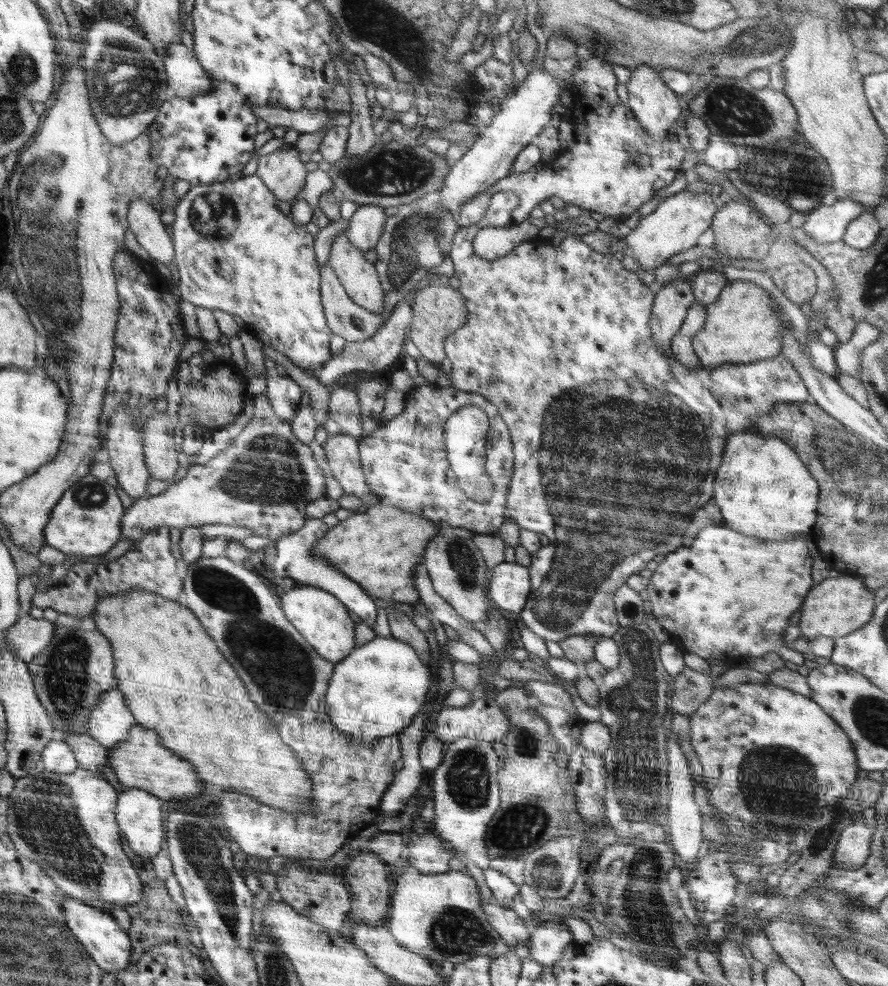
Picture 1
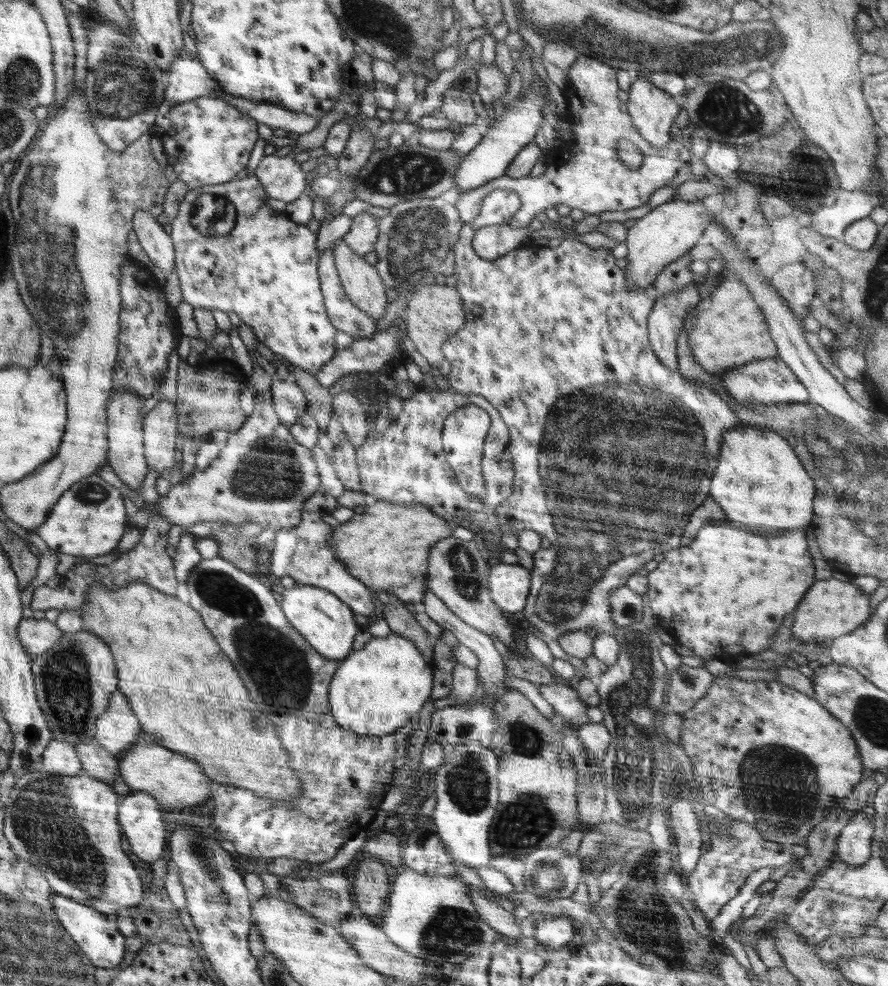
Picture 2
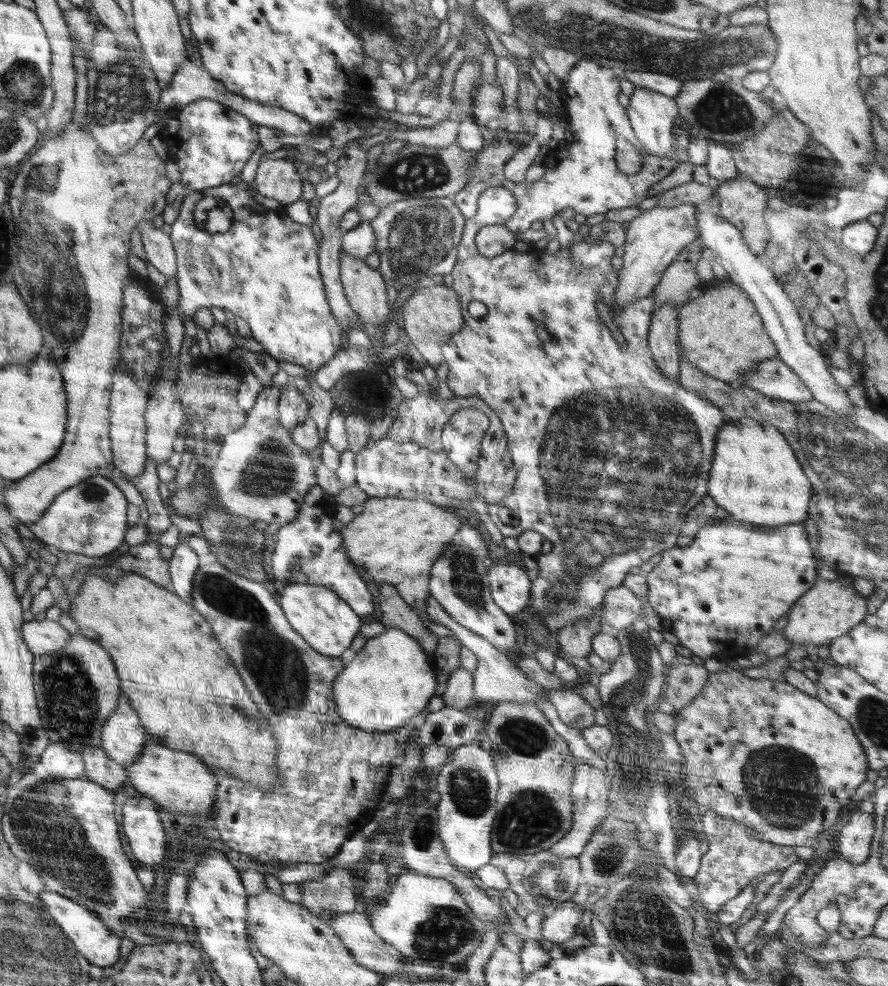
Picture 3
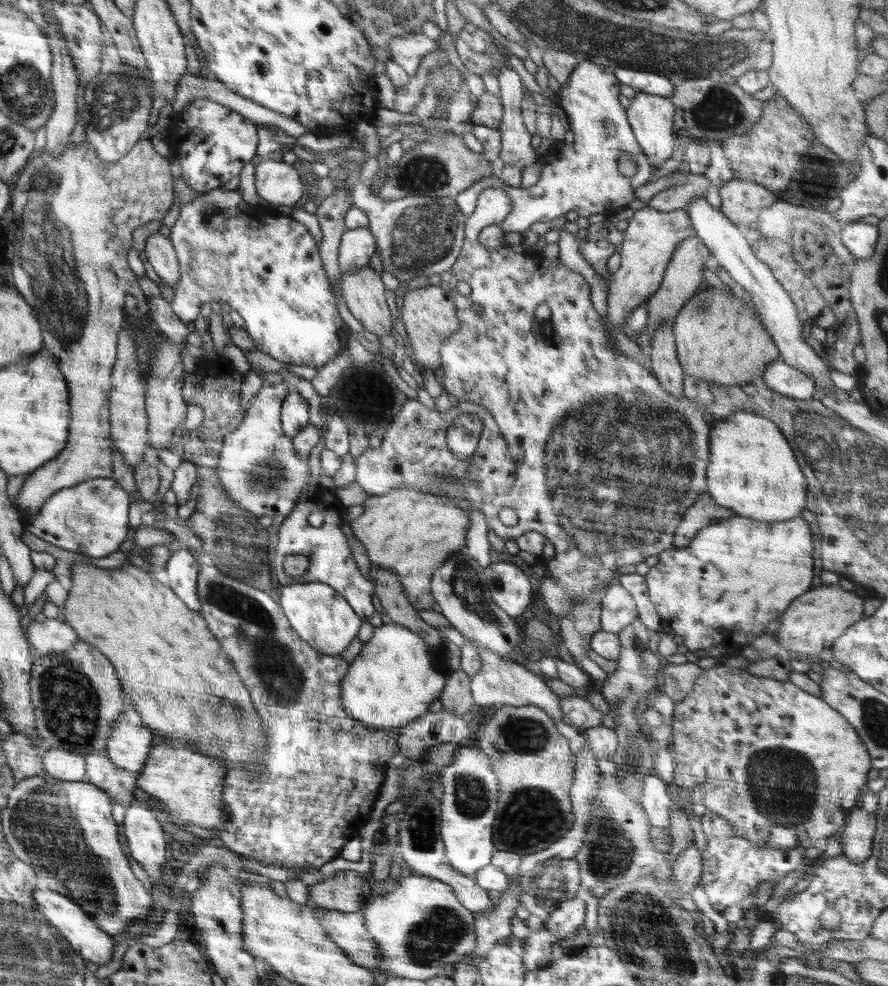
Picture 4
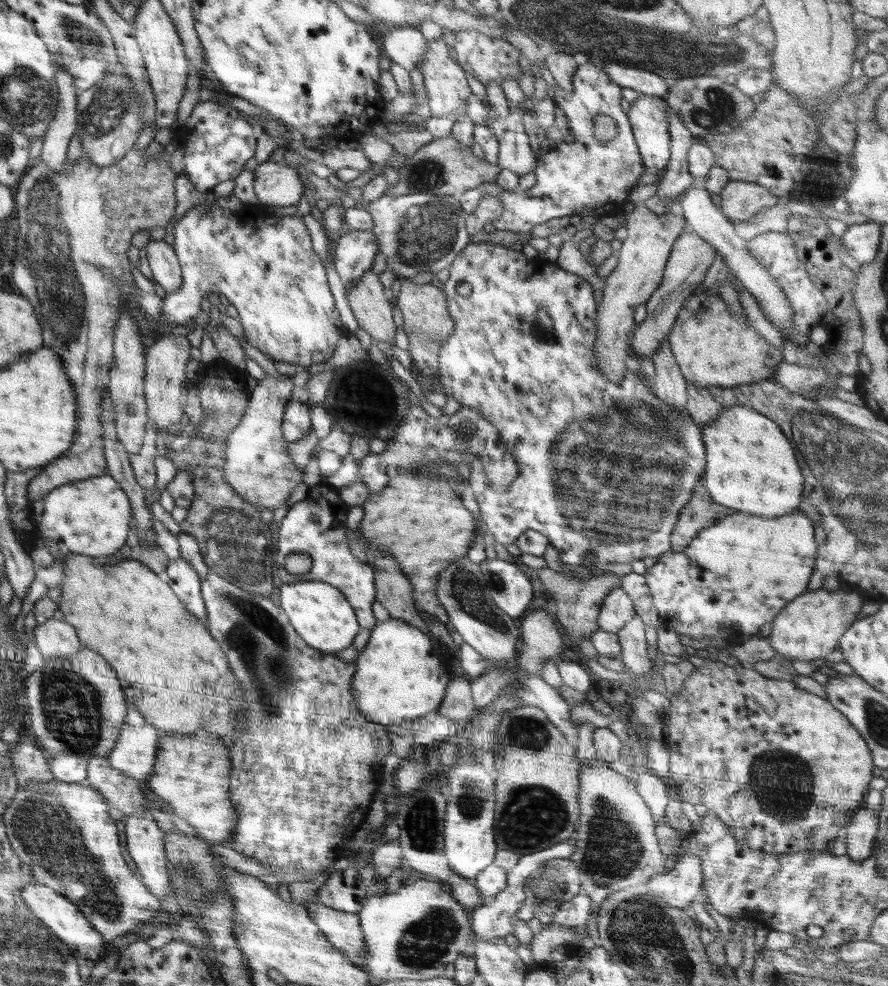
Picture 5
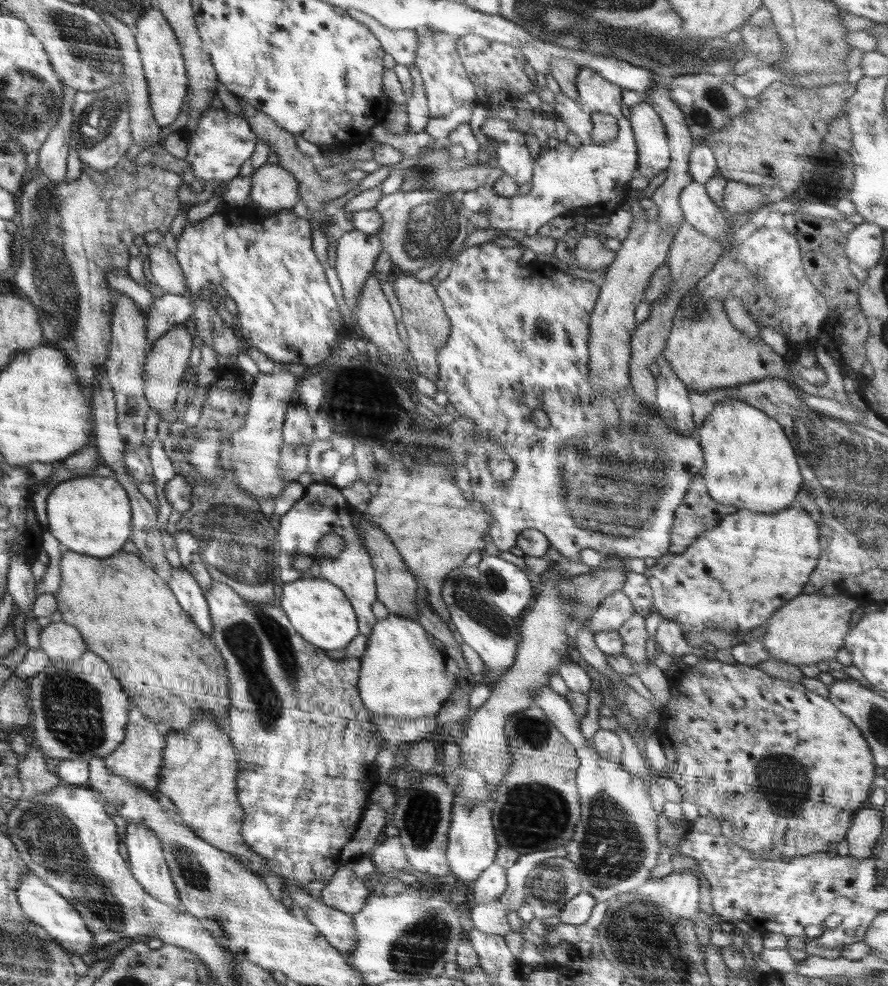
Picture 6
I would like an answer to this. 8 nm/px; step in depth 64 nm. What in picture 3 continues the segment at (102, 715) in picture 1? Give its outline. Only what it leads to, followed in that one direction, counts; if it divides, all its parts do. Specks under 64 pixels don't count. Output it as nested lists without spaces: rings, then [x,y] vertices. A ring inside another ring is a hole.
[[[122,696],[114,714],[102,726],[100,746],[118,764],[132,766],[142,754],[148,732],[140,722],[131,703]]]

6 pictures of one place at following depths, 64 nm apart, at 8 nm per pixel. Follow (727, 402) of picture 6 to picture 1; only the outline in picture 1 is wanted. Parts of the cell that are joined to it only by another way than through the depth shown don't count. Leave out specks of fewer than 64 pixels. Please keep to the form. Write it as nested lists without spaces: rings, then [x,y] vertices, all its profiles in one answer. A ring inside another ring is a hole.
[[[756,430],[742,431],[730,435],[722,455],[722,464],[718,468],[713,482],[713,501],[718,504],[723,520],[736,532],[766,538],[766,540],[788,540],[796,534],[808,534],[816,523],[818,510],[819,486],[816,479],[801,458],[790,445],[780,437],[762,435]]]

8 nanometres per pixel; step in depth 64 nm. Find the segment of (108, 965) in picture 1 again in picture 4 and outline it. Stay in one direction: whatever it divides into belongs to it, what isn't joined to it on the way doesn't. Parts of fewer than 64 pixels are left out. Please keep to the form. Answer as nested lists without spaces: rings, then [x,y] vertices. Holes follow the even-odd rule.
[[[40,886],[30,893],[30,898],[34,900],[38,912],[42,912],[44,918],[69,941],[78,956],[84,960],[90,960],[98,966],[108,963],[113,958],[114,944],[119,938],[112,937],[108,932],[104,932],[102,928],[98,928],[97,921],[75,901],[70,900],[70,897],[56,892],[54,889]]]

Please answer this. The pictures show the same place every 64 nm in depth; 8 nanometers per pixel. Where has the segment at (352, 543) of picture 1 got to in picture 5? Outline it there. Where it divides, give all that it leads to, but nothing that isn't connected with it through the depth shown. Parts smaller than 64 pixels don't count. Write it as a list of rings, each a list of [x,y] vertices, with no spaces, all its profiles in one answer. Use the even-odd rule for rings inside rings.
[[[436,467],[420,470],[418,474],[413,475],[414,477],[398,475],[392,478],[382,491],[372,493],[362,505],[364,515],[358,526],[374,551],[386,549],[399,562],[401,572],[409,577],[414,588],[416,609],[437,616],[441,623],[448,623],[450,618],[438,599],[436,585],[441,573],[446,571],[448,566],[467,555],[468,548],[476,538],[476,517],[462,504],[462,500],[454,494],[447,481],[444,479],[442,482],[442,476]]]

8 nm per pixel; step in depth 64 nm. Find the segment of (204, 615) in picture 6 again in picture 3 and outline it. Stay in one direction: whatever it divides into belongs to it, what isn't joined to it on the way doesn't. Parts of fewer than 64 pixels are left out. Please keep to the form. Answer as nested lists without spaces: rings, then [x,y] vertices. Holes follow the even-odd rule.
[[[182,538],[174,548],[174,555],[167,561],[172,592],[192,605],[193,579],[199,568],[197,554]]]

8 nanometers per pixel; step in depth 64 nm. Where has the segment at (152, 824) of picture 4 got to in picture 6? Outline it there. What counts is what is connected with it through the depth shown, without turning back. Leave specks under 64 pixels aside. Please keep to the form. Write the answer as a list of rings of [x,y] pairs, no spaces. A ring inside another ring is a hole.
[[[128,821],[124,843],[128,849],[130,872],[137,878],[138,884],[141,884],[142,888],[144,888],[150,896],[154,896],[156,900],[176,908],[179,904],[179,894],[166,864],[162,844],[154,832],[152,832],[146,824],[142,824],[142,822]]]

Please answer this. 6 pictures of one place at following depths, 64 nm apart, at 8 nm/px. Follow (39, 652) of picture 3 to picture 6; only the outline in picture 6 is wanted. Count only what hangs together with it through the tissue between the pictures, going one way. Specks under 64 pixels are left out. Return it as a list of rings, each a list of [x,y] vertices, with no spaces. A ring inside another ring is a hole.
[[[62,622],[51,623],[40,634],[40,649],[53,661],[74,662],[87,650],[80,630]]]

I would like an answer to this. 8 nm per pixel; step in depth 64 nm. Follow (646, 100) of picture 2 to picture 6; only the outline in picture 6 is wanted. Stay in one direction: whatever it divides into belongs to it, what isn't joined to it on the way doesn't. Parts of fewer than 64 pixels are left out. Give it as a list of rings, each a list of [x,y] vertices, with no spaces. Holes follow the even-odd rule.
[[[642,100],[631,109],[630,120],[637,147],[637,166],[634,177],[653,179],[667,170],[670,150],[667,134],[659,115]]]

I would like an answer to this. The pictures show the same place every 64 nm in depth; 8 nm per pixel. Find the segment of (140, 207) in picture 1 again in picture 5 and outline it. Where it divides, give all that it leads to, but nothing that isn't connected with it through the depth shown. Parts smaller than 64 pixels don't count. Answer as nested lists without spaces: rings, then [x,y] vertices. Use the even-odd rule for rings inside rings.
[[[149,240],[143,251],[144,263],[152,270],[152,281],[161,292],[182,286],[181,266],[173,248],[164,240]]]

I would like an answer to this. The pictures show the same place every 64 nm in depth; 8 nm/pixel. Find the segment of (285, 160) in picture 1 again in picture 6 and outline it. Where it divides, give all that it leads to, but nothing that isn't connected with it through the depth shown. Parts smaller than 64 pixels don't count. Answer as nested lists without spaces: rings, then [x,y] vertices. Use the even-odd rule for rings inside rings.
[[[266,163],[251,174],[251,204],[267,211],[282,212],[298,202],[298,182],[292,172]]]

